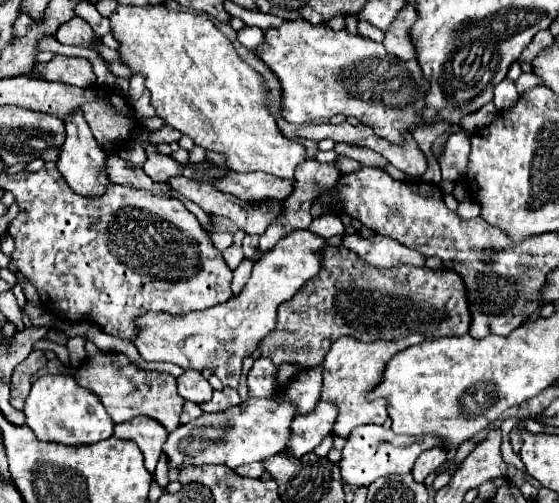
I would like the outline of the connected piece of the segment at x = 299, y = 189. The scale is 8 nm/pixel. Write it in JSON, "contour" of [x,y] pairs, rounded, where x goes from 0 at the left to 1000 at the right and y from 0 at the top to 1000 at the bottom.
{"contour":[[[562,314],[540,322],[540,330],[533,330],[530,338],[530,374],[526,382],[512,394],[512,417],[504,421],[504,433],[497,433],[497,441],[490,441],[490,449],[483,449],[483,457],[476,457],[476,465],[469,465],[465,481],[462,481],[462,493],[465,501],[476,501],[483,497],[512,461],[519,457],[533,457],[533,453],[551,453],[558,445],[558,425],[555,425],[555,410],[558,410],[558,398],[576,390],[583,378],[594,378],[601,366],[605,366],[605,354],[612,350],[612,338],[605,334],[601,322],[587,322],[587,326],[576,326]]]}

